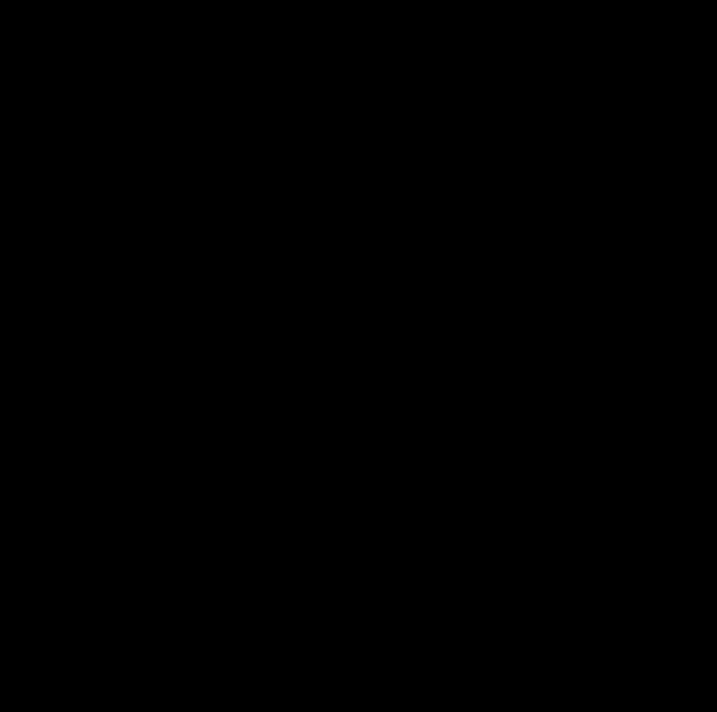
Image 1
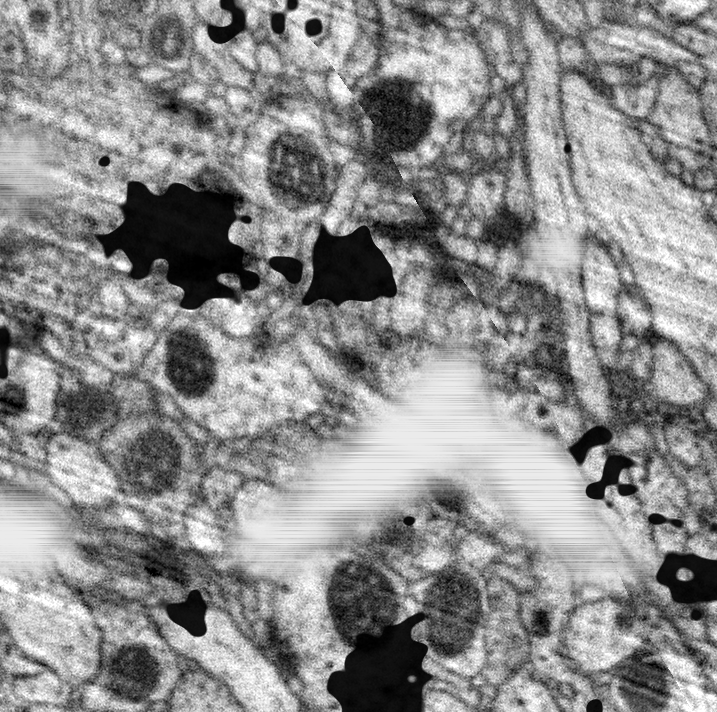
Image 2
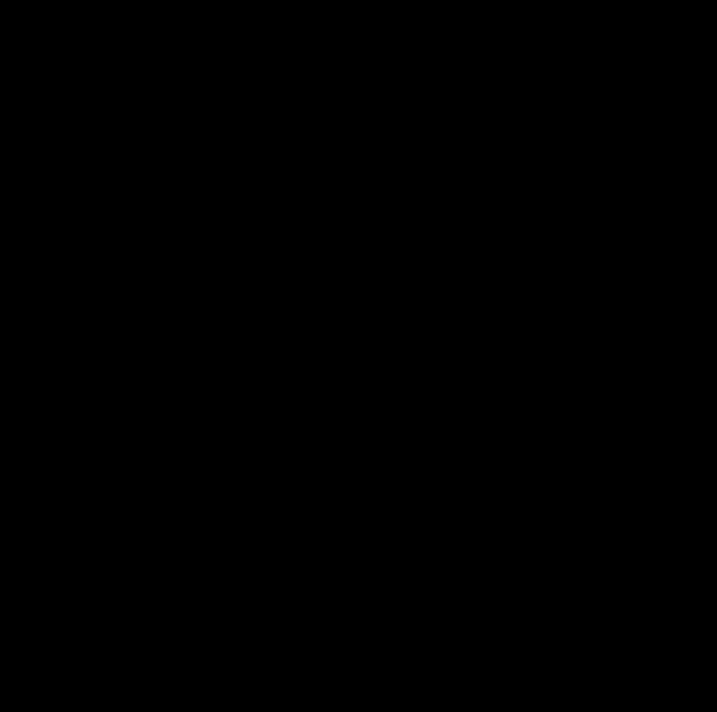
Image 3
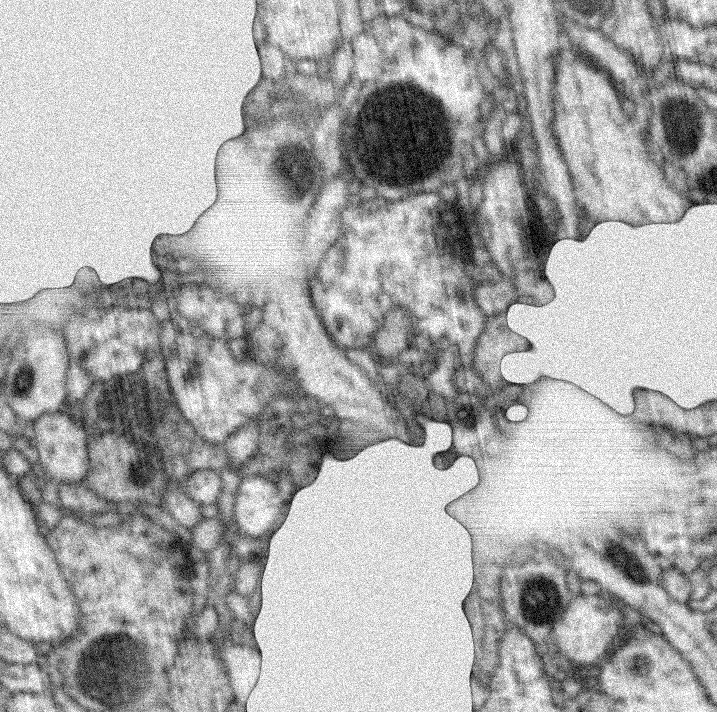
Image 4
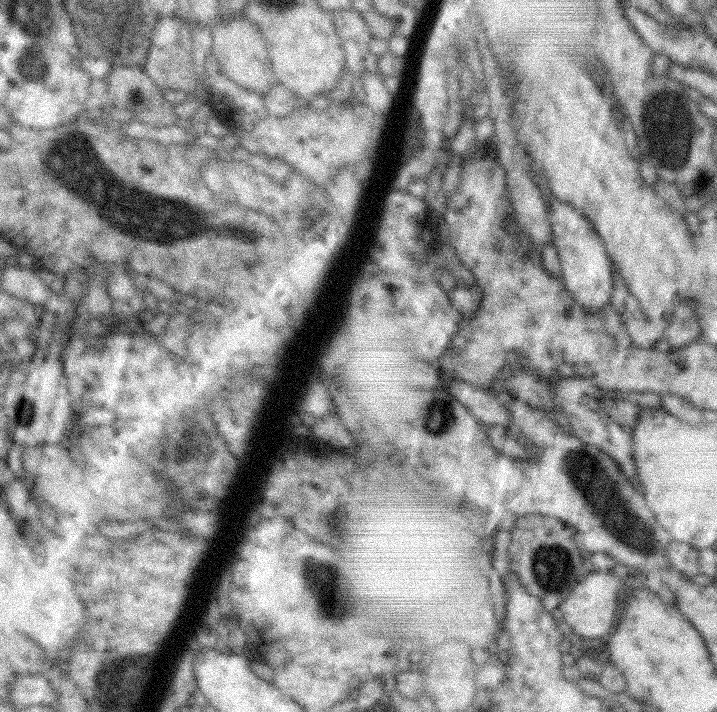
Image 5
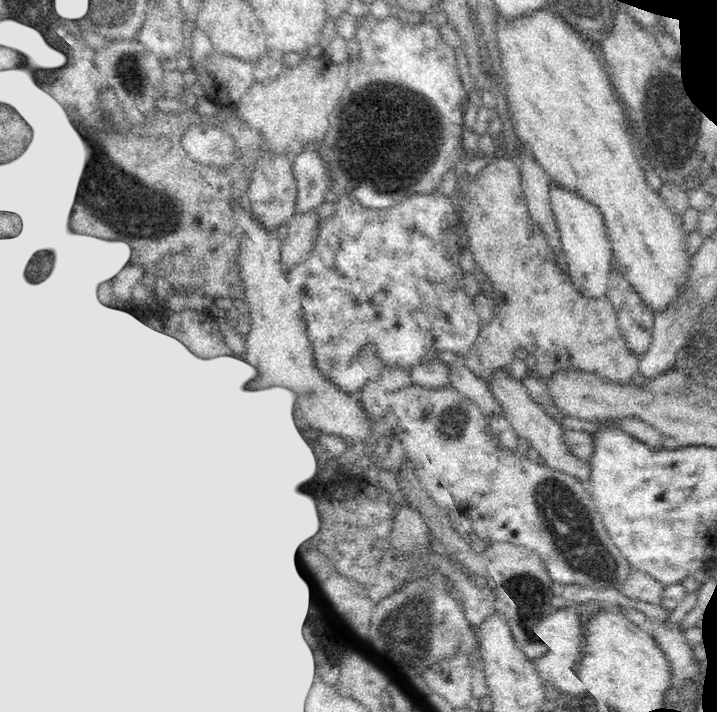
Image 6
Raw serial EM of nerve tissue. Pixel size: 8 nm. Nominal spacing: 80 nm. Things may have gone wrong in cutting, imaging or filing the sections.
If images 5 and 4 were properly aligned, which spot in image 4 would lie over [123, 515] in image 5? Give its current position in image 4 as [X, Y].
[103, 501]

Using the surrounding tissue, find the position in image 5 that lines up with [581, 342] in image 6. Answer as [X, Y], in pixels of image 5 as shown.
[584, 349]

